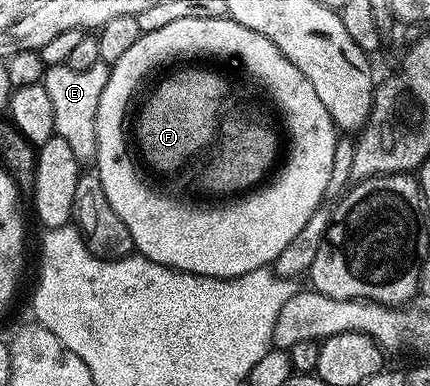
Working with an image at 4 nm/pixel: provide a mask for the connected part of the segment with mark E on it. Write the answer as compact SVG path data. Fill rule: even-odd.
M102 60L96 66L88 66L88 70L72 70L66 63L52 65L42 77L44 90L52 98L55 133L68 142L80 166L93 165L96 158L96 106L100 106L100 93L108 86L109 77L110 65Z

